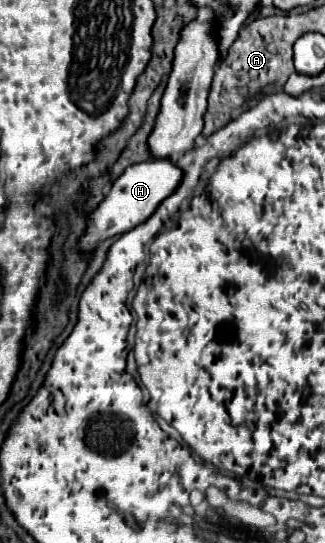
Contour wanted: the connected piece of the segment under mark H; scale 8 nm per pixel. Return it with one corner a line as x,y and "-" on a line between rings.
145,160
139,164
131,164
125,168
125,172
113,182
109,194
103,198
103,202
97,206
97,210
89,216
85,234
77,242
79,252
91,252
99,242
105,238
123,234
137,224
145,222
153,210
165,200
181,182
181,170
173,166
169,160

